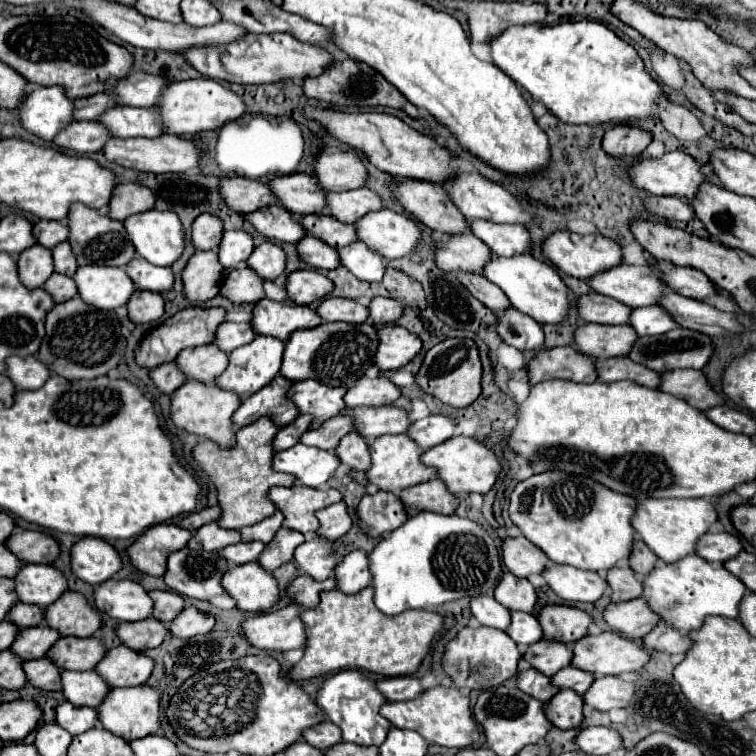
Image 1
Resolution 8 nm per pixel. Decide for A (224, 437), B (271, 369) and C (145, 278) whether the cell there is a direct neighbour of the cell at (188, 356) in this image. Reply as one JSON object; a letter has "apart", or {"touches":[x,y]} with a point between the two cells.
{"A":{"touches":[201,381]},"B":{"touches":[225,369]},"C":"apart"}

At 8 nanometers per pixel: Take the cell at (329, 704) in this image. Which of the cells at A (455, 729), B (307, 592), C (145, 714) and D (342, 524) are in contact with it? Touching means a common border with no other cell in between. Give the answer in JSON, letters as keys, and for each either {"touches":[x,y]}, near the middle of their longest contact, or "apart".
{"A":{"touches":[384,716]},"B":"apart","C":"apart","D":"apart"}

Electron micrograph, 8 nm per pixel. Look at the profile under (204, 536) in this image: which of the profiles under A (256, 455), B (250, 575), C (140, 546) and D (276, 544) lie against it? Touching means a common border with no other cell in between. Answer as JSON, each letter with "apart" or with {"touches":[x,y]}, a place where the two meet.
{"A":{"touches":[225,527]},"B":"apart","C":{"touches":[191,538]},"D":"apart"}

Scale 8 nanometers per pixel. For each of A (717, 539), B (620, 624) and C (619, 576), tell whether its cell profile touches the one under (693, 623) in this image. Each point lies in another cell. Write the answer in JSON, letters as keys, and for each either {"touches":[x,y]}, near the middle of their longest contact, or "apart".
{"A":{"touches":[706,559]},"B":{"touches":[652,608]},"C":{"touches":[642,586]}}

